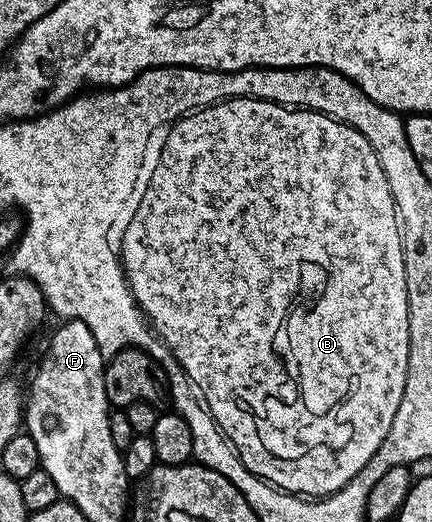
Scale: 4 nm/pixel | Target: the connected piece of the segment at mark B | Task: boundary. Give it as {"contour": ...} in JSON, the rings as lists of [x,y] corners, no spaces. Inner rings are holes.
{"contour":[[[229,98],[171,123],[166,131],[167,146],[171,151],[154,159],[149,179],[142,189],[141,204],[133,220],[122,227],[121,261],[127,283],[131,285],[131,295],[138,302],[143,317],[191,377],[195,389],[215,417],[219,429],[235,447],[245,468],[288,494],[318,500],[345,488],[345,484],[369,464],[373,452],[381,448],[381,440],[385,440],[385,432],[389,432],[389,424],[393,424],[393,416],[397,416],[397,407],[405,392],[409,364],[409,300],[405,296],[405,260],[401,260],[399,215],[395,213],[395,201],[389,192],[389,180],[385,180],[381,160],[377,160],[377,152],[373,152],[369,140],[365,140],[361,132],[328,114],[318,114],[316,110],[281,106],[283,134],[269,134],[267,124],[267,144],[255,148],[259,154],[251,154],[249,150],[241,154],[241,150],[237,152],[229,146],[233,144],[233,138],[229,136],[235,132],[241,134],[241,130],[251,132],[253,128],[247,126],[247,120],[257,112],[259,98]],[[261,150],[279,156],[261,156]]]}

